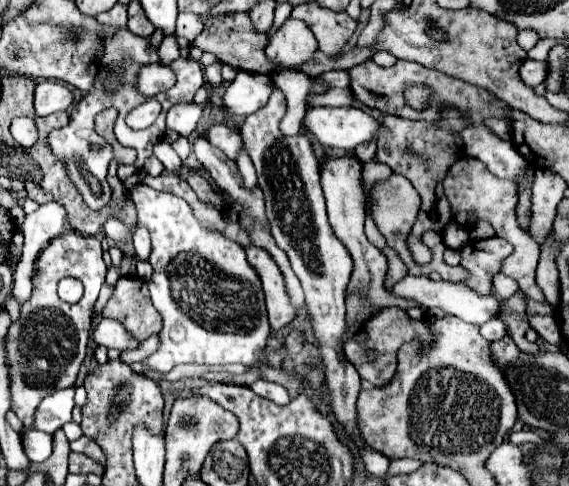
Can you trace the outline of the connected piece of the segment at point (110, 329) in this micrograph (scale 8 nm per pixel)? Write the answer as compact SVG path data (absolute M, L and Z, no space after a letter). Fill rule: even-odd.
M103 318L95 330L93 330L93 342L97 346L107 346L107 348L117 348L117 350L131 350L137 348L139 342L131 340L129 334L123 330L123 326L115 320L107 320Z

